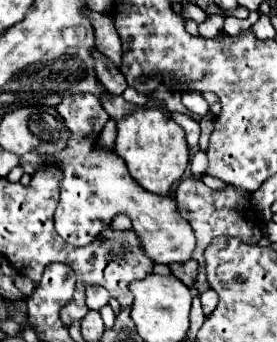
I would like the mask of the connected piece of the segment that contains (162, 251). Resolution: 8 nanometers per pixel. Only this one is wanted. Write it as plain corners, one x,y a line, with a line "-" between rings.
90,93
73,94
64,97
56,110
72,131
68,149
58,153
60,169
64,173
64,179
60,183
60,203
54,213
58,235
66,243
82,247
92,243
100,235
102,227
106,227
116,213
126,213
132,219
132,227
142,239
144,251
152,261
166,265
188,261
194,253
196,237
188,221
180,217
176,201
170,195
156,197
140,189
140,185
132,181
120,157
116,157
114,153
96,151
96,139
108,121
108,115
98,99

